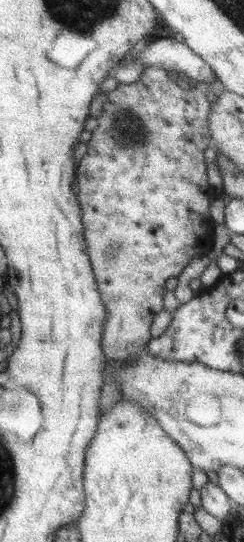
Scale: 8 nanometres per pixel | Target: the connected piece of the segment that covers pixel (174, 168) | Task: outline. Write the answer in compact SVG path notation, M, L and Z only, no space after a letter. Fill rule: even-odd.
M152 67L145 70L140 80L119 86L109 91L102 113L97 117L98 127L92 132L92 138L88 141L88 152L78 161L77 164L77 196L82 208L82 221L84 224L85 240L87 243L88 255L92 264L92 271L96 275L96 285L102 297L102 303L106 307L108 318L104 322L102 331L102 352L109 360L123 361L129 357L136 357L145 350L151 337L151 324L154 317L164 309L164 295L167 291L166 282L170 277L178 277L184 268L194 259L206 256L214 244L215 222L210 215L210 201L219 192L215 186L210 185L207 176L207 163L204 160L204 150L211 140L209 128L209 115L211 112L210 102L206 99L206 91L220 94L225 91L223 83L216 76L211 82L201 81L190 89L182 89L174 80L168 77L168 73L160 67Z

